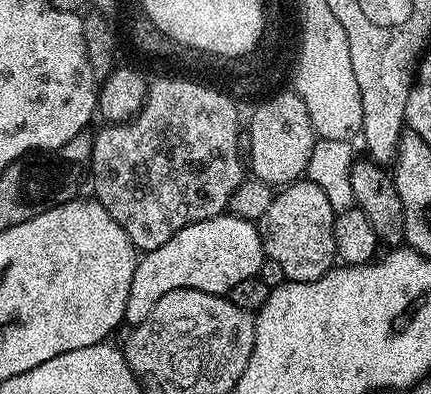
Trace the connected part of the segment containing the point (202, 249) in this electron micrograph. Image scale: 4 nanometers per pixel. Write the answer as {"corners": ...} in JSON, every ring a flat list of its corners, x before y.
{"corners":[[223,213,196,221,177,231,172,238,156,249,145,252,132,273,132,289,128,289,125,322,133,325,144,321,156,301,172,289,196,289,213,295,229,296,232,285,255,278,262,268,264,252,262,238,251,220,233,213]]}

